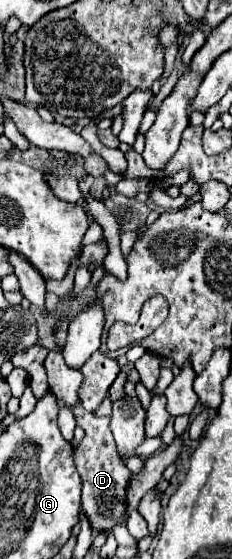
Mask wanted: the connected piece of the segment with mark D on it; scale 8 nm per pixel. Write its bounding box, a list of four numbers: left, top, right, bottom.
[72,403,130,531]

